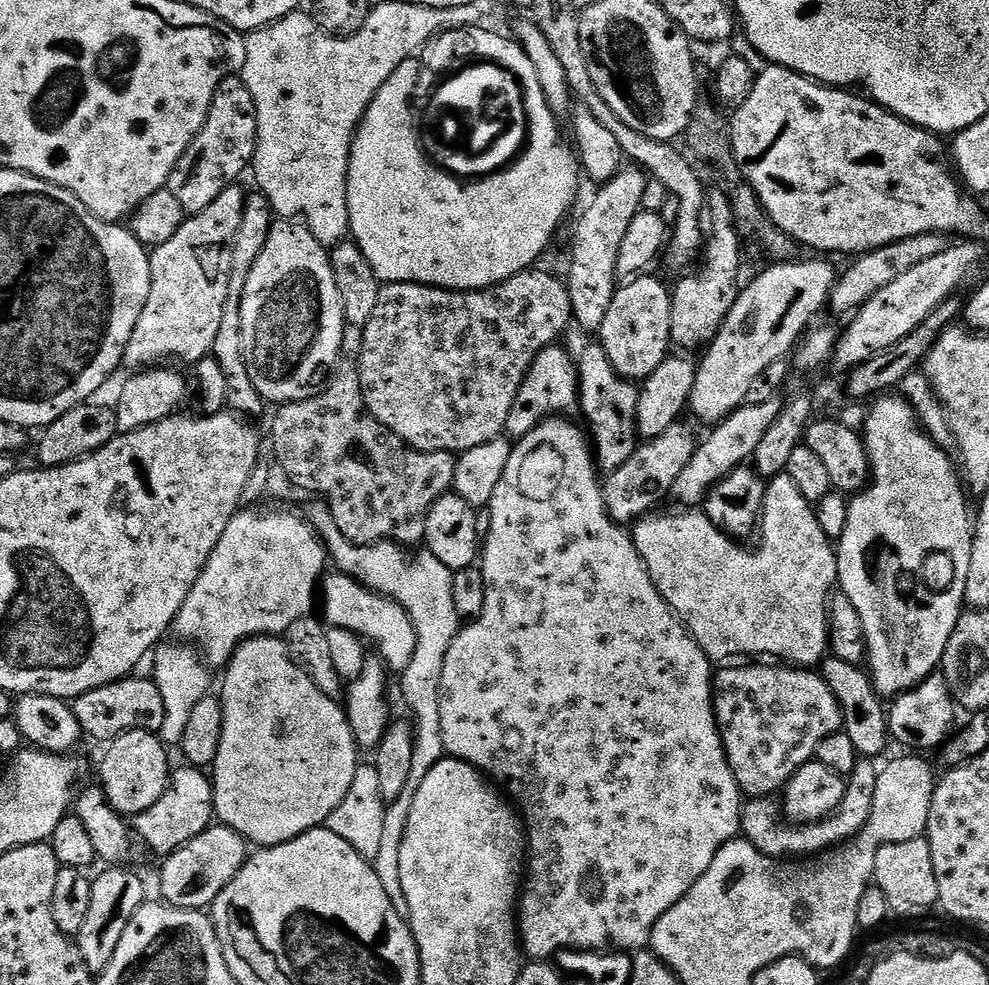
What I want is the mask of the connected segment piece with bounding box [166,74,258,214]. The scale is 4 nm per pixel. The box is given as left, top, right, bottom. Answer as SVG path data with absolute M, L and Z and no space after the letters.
M239 75L228 76L216 87L212 105L208 111L202 130L190 142L186 154L174 166L166 185L169 192L178 198L179 205L186 214L195 214L206 210L218 194L233 187L243 172L249 171L256 153L256 135L258 134L258 118L254 98L250 90L246 90L243 79Z

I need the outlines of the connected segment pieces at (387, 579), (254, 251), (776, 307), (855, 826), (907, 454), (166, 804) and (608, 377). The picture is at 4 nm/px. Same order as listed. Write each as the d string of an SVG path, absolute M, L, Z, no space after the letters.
M316 502L306 519L313 529L322 537L324 547L328 549L331 563L337 573L344 573L350 578L364 584L378 595L388 596L404 608L417 632L417 646L413 657L403 671L399 673L400 692L404 700L416 711L414 719L414 758L410 758L410 779L406 781L402 794L394 803L385 807L383 832L377 856L372 860L373 868L378 874L382 888L390 897L400 917L407 919L409 903L402 892L401 848L405 837L406 823L409 822L410 809L414 804L414 795L418 794L418 786L422 786L426 774L434 770L436 763L445 759L442 742L442 714L440 713L440 683L442 682L442 666L446 662L446 650L450 650L450 642L462 627L458 610L454 610L454 582L452 569L442 566L438 558L427 550L421 550L417 556L411 556L407 547L390 540L381 540L378 544L352 544L334 526L334 518L328 505Z
M258 190L245 195L242 226L238 226L238 234L232 243L232 269L230 270L230 286L226 294L226 306L222 310L222 326L218 326L218 334L214 338L214 346L210 353L222 366L222 375L226 377L227 407L233 413L244 418L260 416L266 408L266 401L258 394L254 382L250 378L250 370L246 366L246 358L242 350L242 294L246 290L246 278L250 278L250 270L254 270L254 262L258 262L258 254L262 254L262 246L266 246L266 238L270 238L270 230L274 223L274 213L270 202Z
M801 258L769 263L765 272L758 273L749 284L741 287L740 297L730 314L726 314L712 343L707 345L704 361L701 359L696 365L688 408L702 423L715 426L745 403L758 374L762 374L770 362L785 359L813 323L812 315L829 303L838 271L824 261L827 259L816 259L820 260Z
M860 758L855 761L853 770L846 780L844 797L834 811L813 824L798 824L782 818L777 801L772 798L752 798L741 807L740 832L743 839L762 850L762 854L777 858L812 858L821 852L827 852L838 844L856 836L864 828L870 816L870 806L874 800L877 765L871 759Z
M884 394L871 401L872 409L867 409L862 425L864 448L868 451L868 466L870 469L870 483L863 492L853 495L848 505L846 530L841 534L835 545L836 574L839 591L845 592L854 602L854 610L858 610L858 618L862 618L862 630L868 647L866 661L867 671L872 678L872 685L884 698L895 698L904 692L909 692L918 686L927 676L933 675L939 669L940 659L946 650L946 642L950 642L950 634L956 625L957 618L965 607L964 591L966 590L966 574L970 574L970 554L972 553L973 521L968 520L968 504L964 501L966 488L958 475L958 468L952 465L945 449L937 444L922 427L916 409L900 394Z
M183 766L168 777L168 789L142 814L134 818L134 832L144 839L148 848L153 848L160 858L167 857L169 852L181 848L198 834L205 832L214 820L212 806L212 781L207 771L191 766Z
M592 342L581 350L580 364L578 360L574 371L578 377L578 412L584 415L588 423L587 431L590 433L595 463L604 474L618 470L622 462L634 454L638 443L636 411L640 389L633 381L625 380L618 374L606 356L606 350L598 342Z

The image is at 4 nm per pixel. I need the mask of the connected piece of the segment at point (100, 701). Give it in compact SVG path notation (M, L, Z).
M136 678L115 680L112 684L98 686L98 690L90 690L71 701L72 713L78 718L80 731L85 737L93 736L96 740L111 742L123 732L142 730L159 733L166 711L161 691L152 678L132 679Z

